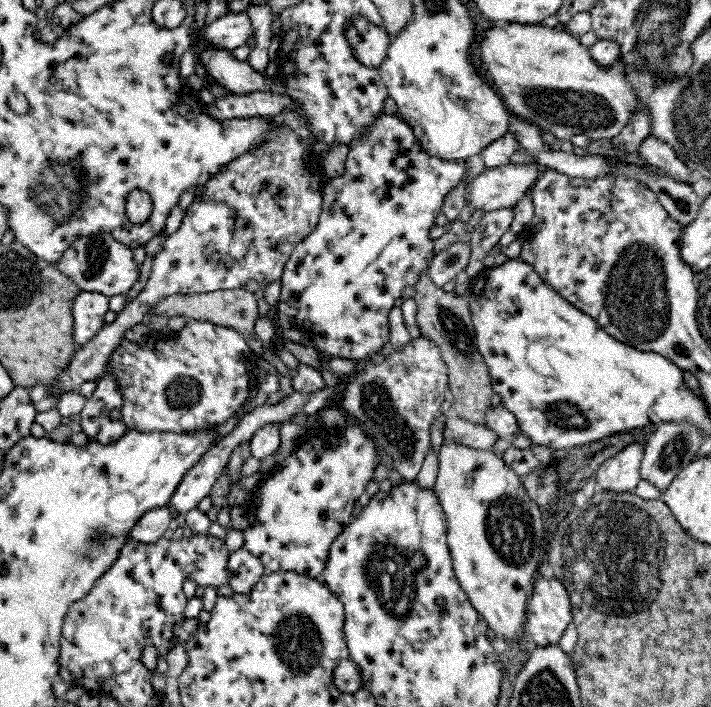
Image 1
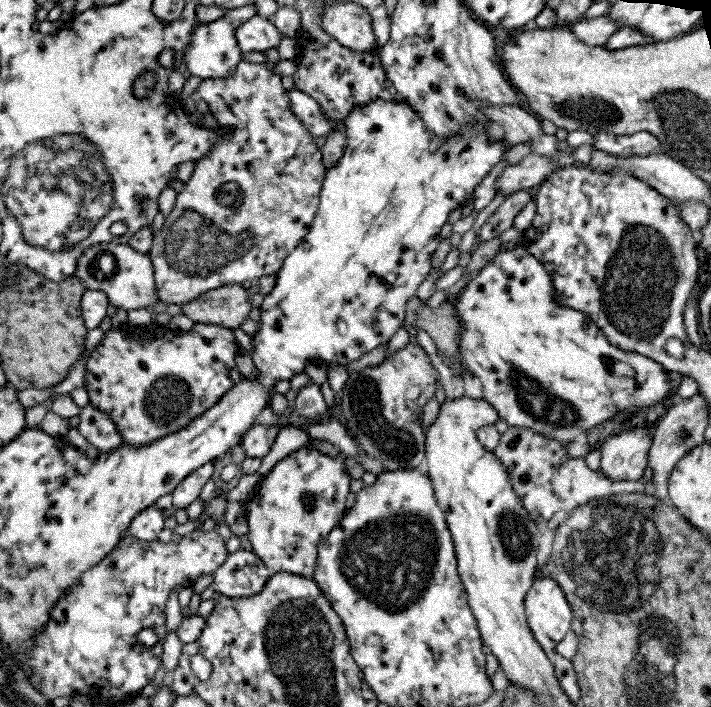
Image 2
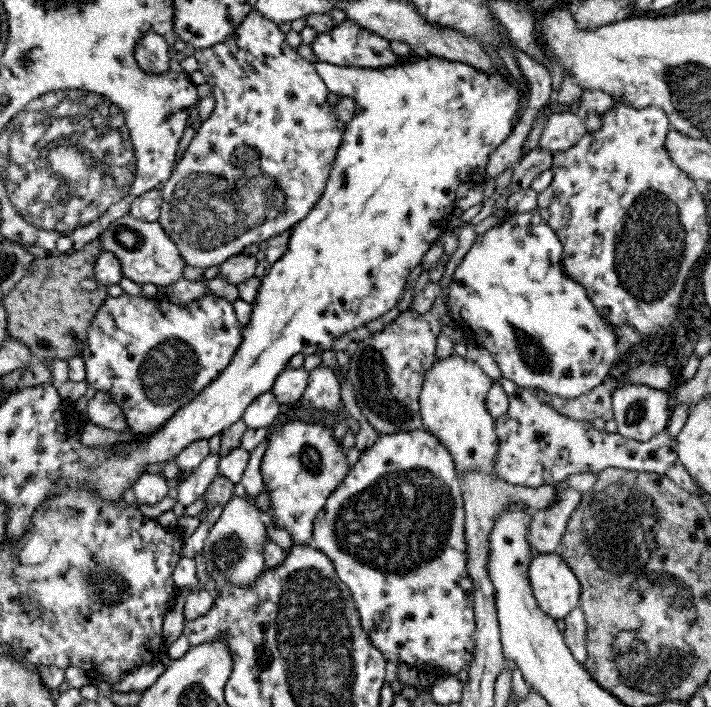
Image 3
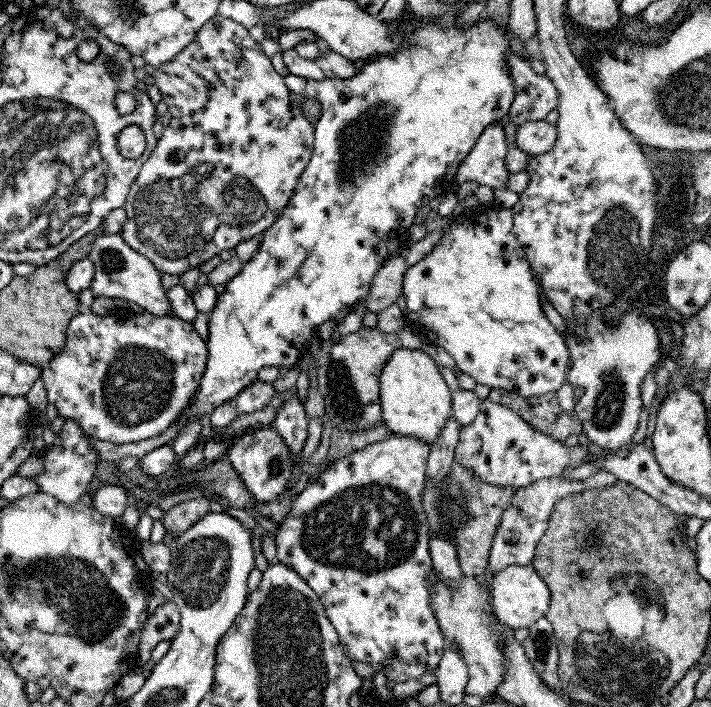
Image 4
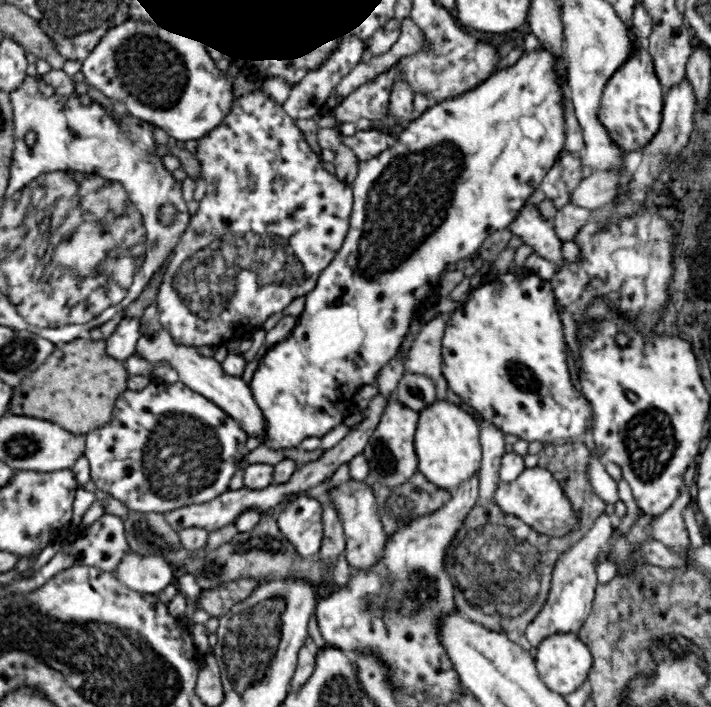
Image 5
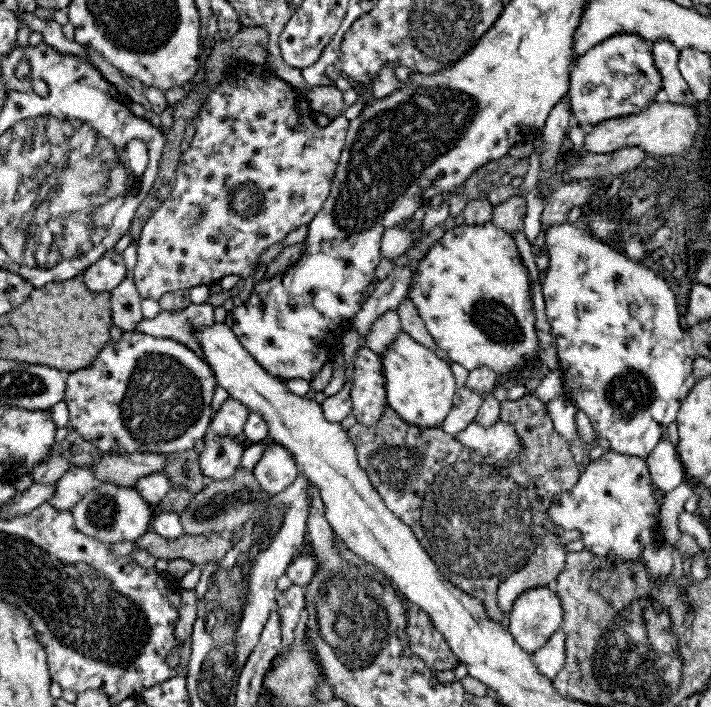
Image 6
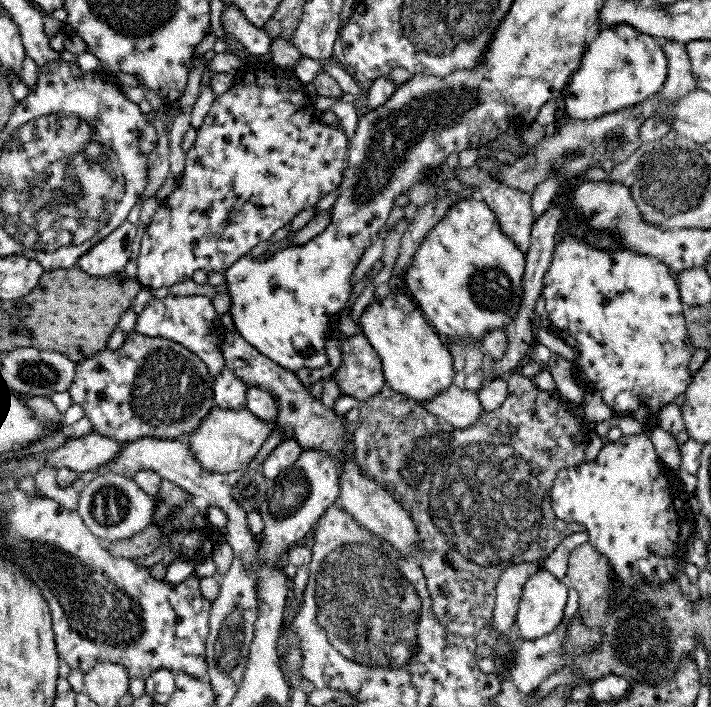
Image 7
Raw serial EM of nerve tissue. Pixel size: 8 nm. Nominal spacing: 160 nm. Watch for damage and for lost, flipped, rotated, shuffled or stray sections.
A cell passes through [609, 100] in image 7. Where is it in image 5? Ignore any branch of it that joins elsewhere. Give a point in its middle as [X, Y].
[630, 107]

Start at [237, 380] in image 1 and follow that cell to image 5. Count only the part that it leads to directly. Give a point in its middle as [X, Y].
[167, 448]

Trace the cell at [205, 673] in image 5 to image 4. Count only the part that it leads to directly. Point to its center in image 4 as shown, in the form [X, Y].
[161, 626]

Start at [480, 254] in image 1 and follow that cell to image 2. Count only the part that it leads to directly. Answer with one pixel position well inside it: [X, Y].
[503, 218]

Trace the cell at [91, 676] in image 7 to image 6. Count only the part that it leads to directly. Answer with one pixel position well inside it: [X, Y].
[91, 706]

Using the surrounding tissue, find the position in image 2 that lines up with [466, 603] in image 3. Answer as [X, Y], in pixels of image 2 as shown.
[459, 633]

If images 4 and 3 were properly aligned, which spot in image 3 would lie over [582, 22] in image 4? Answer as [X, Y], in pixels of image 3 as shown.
[617, 14]

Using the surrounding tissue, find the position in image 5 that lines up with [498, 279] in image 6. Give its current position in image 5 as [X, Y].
[515, 325]

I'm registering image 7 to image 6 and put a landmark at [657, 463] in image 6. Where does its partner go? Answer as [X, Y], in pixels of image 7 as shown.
[666, 448]

